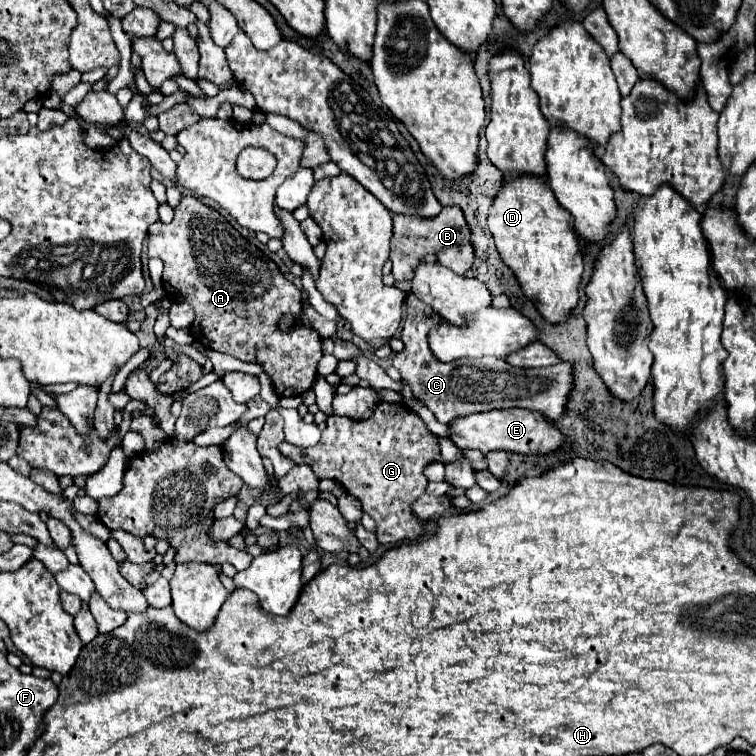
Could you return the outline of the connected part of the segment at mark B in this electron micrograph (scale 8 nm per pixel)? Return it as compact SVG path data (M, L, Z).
M458 205L442 207L440 215L424 219L410 215L394 215L394 237L392 237L392 253L390 259L394 263L392 275L396 281L412 281L414 269L424 261L426 255L436 255L440 265L446 265L458 275L464 275L474 265L474 245L470 241L472 233L466 225L462 209Z

